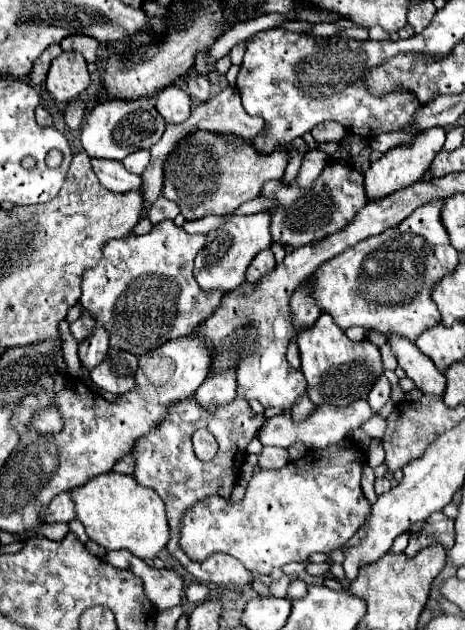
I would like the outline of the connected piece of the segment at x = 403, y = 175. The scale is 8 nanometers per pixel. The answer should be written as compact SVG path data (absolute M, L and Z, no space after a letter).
M429 128L421 134L417 134L413 138L413 142L409 142L405 146L391 148L389 152L385 152L377 162L371 162L369 170L365 172L365 196L369 200L381 200L401 188L407 188L407 186L419 182L423 178L425 170L429 168L429 164L433 162L435 154L443 148L443 142L445 142L445 130Z

